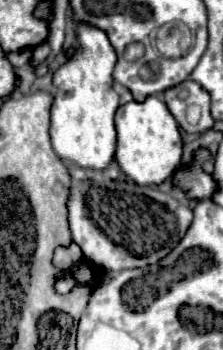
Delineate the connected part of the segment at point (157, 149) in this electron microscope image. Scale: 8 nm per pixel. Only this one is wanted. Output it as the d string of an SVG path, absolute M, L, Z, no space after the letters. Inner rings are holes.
M150 96L146 102L130 102L120 106L116 112L116 130L116 162L136 184L158 186L176 172L182 160L182 136L178 122L158 96Z

